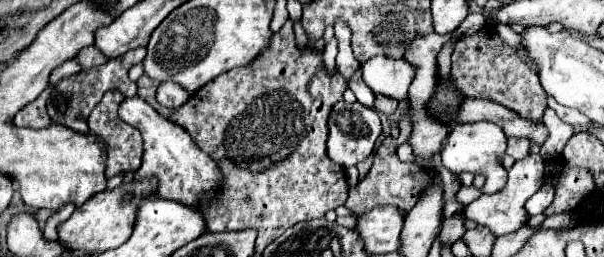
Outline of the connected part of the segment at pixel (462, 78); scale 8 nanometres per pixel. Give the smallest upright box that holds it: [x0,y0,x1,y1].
[453,27,547,121]

